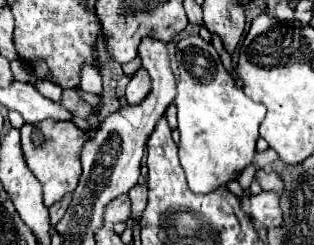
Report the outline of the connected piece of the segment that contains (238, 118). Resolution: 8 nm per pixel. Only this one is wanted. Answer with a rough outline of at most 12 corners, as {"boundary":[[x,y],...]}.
{"boundary":[[199,34],[175,44],[193,192],[251,164],[265,106]]}

